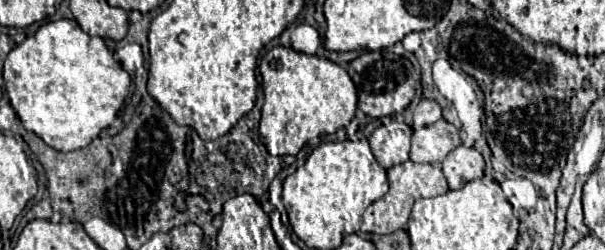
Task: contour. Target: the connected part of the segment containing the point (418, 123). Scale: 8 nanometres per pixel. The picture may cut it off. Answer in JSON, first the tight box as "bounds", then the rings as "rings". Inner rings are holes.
{"bounds":[413,98,441,130],"rings":[[[423,98],[413,112],[413,128],[419,130],[423,126],[431,126],[437,120],[441,120],[441,106],[435,100]]]}

